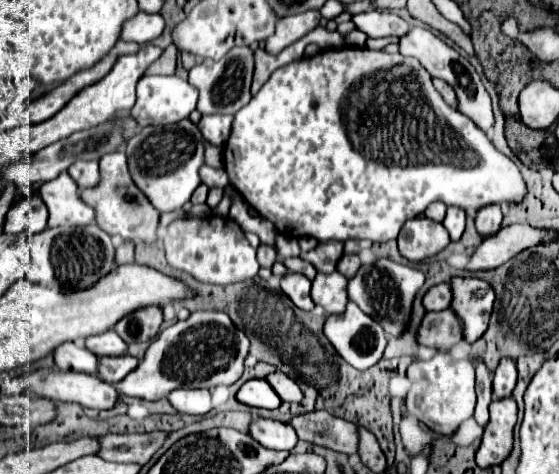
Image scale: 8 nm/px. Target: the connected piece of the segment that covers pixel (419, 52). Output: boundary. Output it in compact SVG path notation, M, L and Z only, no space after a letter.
M412 27L404 39L400 39L400 55L404 57L414 57L422 63L422 67L432 75L444 79L454 91L458 99L458 111L464 113L468 119L472 119L484 133L494 125L494 115L492 115L492 103L490 95L486 93L478 73L474 67L468 63L468 59L462 59L458 51L454 51L450 45L446 45L442 39L438 39L430 29L426 27Z

